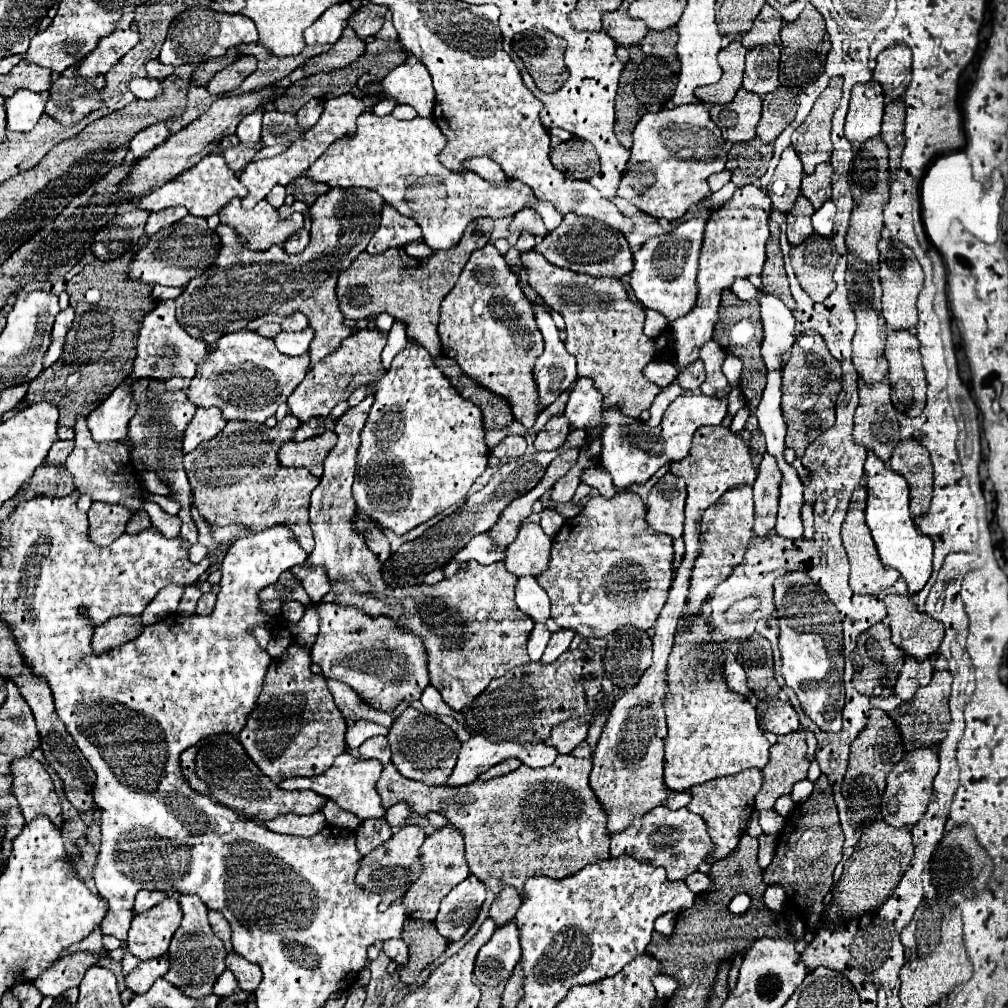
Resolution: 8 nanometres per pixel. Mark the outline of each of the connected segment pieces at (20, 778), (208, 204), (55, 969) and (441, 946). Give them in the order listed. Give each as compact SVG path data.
M26 756L12 762L12 774L14 796L18 796L24 818L30 822L36 816L48 816L56 828L62 828L62 806L46 768L32 756Z
M214 152L206 156L200 164L196 164L196 168L190 168L188 172L184 172L180 180L172 180L172 184L164 184L164 188L158 188L156 192L144 196L144 200L140 200L136 206L146 208L150 212L158 212L174 206L186 206L192 216L208 218L212 214L218 214L224 208L224 204L228 204L232 198L244 198L246 194L248 194L246 186L228 168L224 156Z
M74 952L64 956L58 964L54 964L52 968L48 968L48 972L44 976L40 976L40 980L34 980L32 984L44 994L44 996L60 996L62 992L66 992L72 986L78 986L86 974L88 968L102 966L104 958L108 956L108 952Z
M412 918L404 922L402 940L410 948L408 964L400 966L400 980L404 984L414 984L420 976L420 970L440 958L448 946L448 942L436 932L436 926L432 922L424 922L420 928L420 920Z

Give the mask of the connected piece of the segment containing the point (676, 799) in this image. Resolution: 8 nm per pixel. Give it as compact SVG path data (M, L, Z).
M668 790L668 798L664 800L664 806L672 808L672 810L678 810L682 806L686 806L690 802L690 792L672 792Z

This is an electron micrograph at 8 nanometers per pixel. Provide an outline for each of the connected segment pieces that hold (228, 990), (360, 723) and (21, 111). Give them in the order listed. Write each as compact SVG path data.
M226 970L226 972L220 974L220 978L216 980L216 996L220 996L220 998L222 998L222 996L230 996L236 986L238 986L238 984L236 984L236 978L232 976L230 970Z
M357 720L347 727L346 744L350 749L358 748L368 738L378 735L387 736L389 728L366 720Z
M20 90L12 98L6 98L4 108L8 112L8 130L30 132L44 114L44 104L44 96L30 90Z

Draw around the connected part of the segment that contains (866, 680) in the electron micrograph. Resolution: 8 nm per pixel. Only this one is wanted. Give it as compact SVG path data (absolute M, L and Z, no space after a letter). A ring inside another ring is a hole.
M878 622L858 636L858 646L850 654L850 660L854 662L854 668L856 668L852 684L860 694L864 694L864 696L890 696L894 692L898 672L904 664L904 652L890 642L890 628L884 622Z

